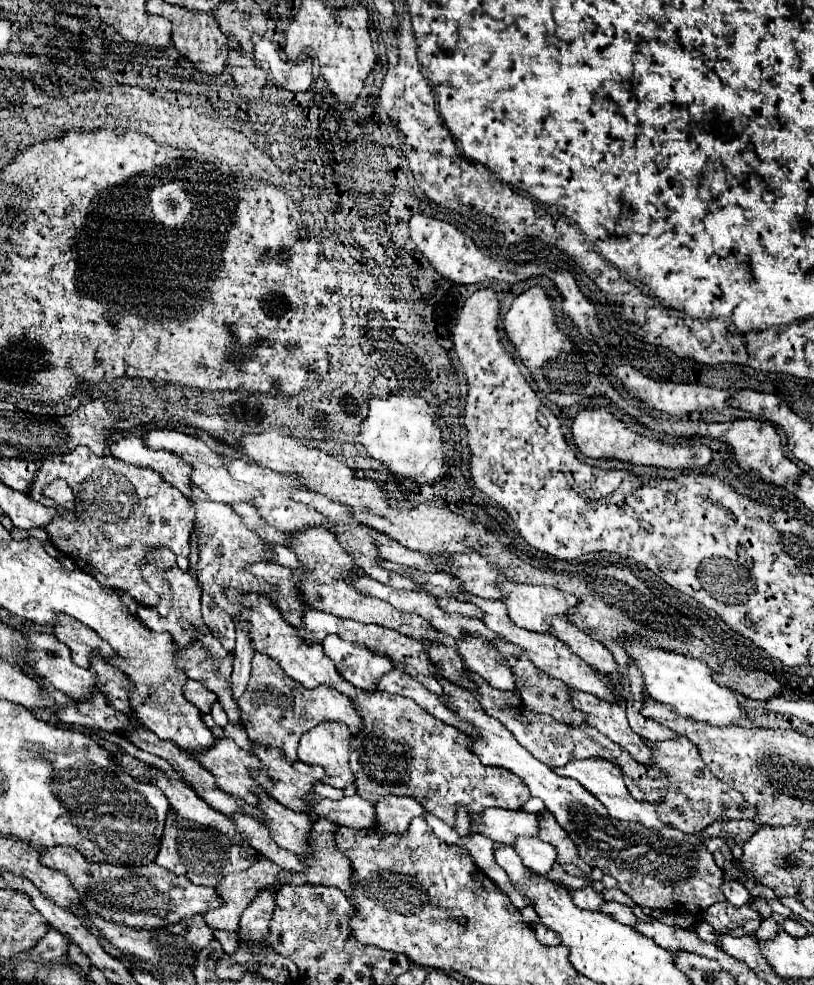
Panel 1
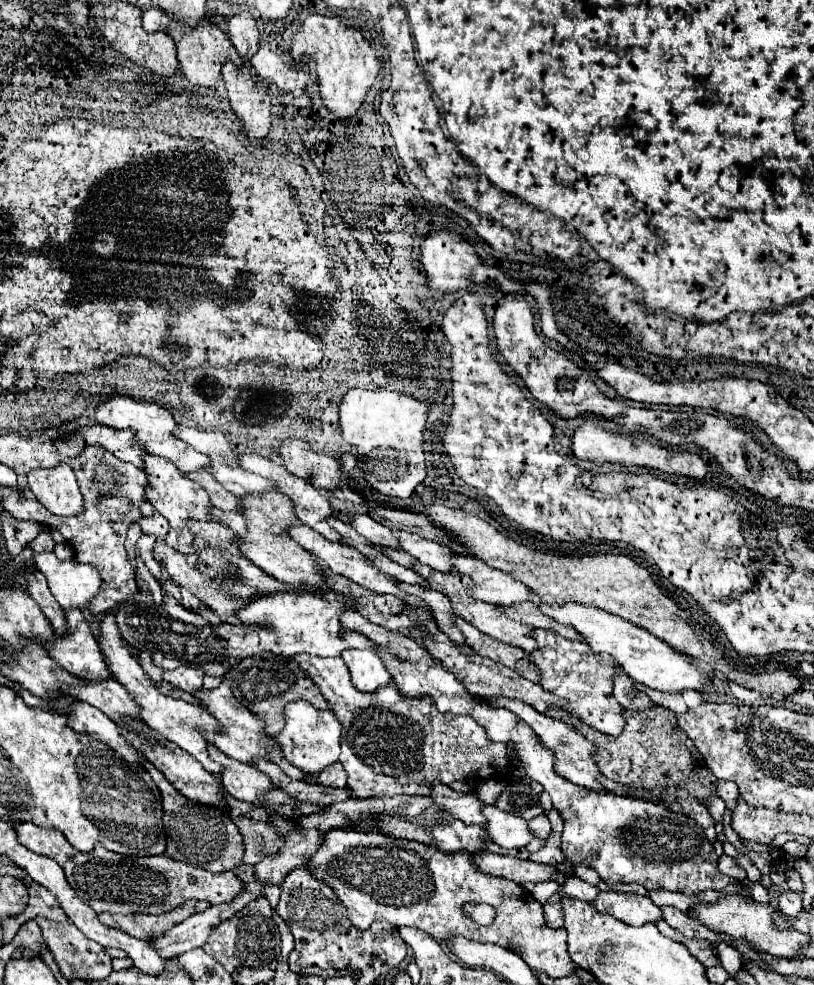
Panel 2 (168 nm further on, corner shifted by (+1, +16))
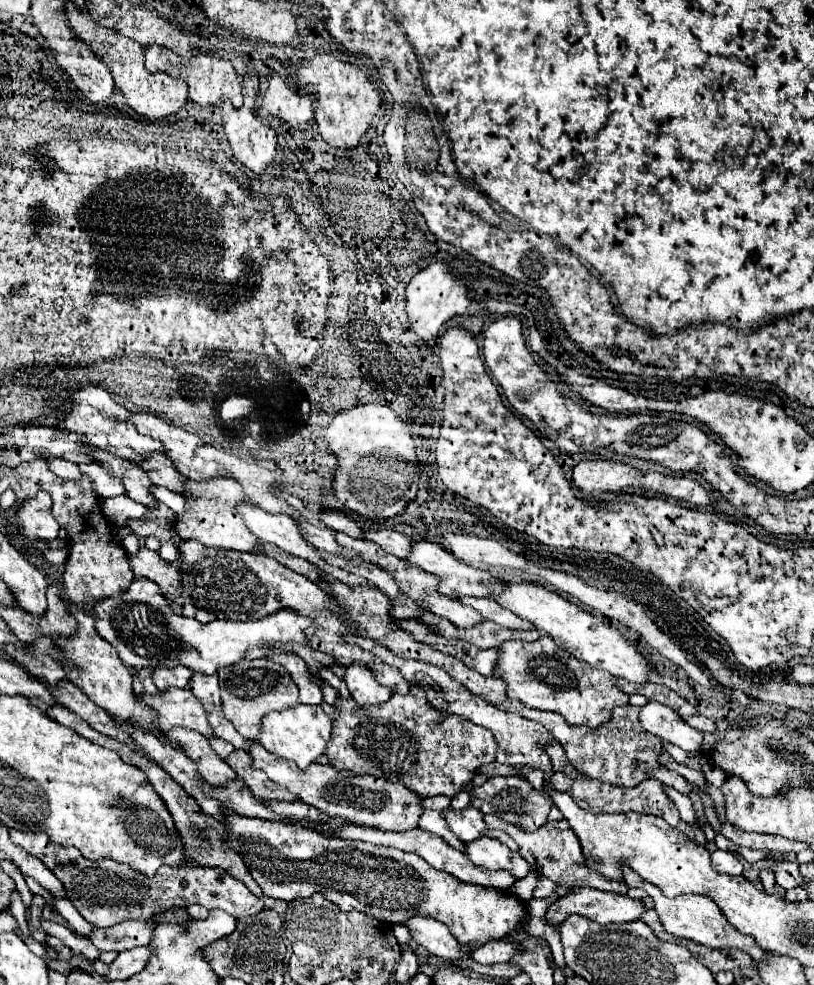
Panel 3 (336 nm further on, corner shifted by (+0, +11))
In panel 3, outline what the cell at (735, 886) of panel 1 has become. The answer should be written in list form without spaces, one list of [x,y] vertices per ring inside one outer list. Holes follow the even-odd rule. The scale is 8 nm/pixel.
[[[714,851],[712,853],[712,867],[718,873],[726,873],[726,875],[742,875],[742,863],[740,859],[732,853],[732,851]]]

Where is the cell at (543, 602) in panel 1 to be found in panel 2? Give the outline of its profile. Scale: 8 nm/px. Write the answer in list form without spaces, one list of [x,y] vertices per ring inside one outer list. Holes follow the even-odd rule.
[[[455,554],[451,558],[451,566],[459,574],[467,574],[473,580],[469,588],[469,596],[475,600],[483,600],[489,604],[515,604],[529,600],[529,588],[515,580],[513,576],[487,566],[483,560],[475,556]]]

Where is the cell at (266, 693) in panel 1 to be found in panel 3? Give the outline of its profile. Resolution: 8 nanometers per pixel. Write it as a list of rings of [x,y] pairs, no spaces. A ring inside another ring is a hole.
[[[266,657],[254,661],[238,661],[232,667],[220,669],[220,693],[222,693],[222,707],[228,721],[236,727],[236,731],[246,739],[256,739],[262,727],[262,717],[272,711],[290,709],[300,703],[298,685],[292,681],[290,673],[280,665]]]

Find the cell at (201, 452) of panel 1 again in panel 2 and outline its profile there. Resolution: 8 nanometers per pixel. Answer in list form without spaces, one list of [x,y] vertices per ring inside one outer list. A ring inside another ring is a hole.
[[[109,396],[107,400],[103,400],[95,414],[93,414],[93,424],[103,424],[103,426],[111,426],[117,430],[133,430],[133,446],[139,446],[141,450],[155,454],[155,456],[163,456],[167,460],[171,460],[173,464],[177,464],[177,468],[181,472],[193,472],[193,470],[207,470],[209,468],[209,458],[197,450],[193,450],[191,446],[187,446],[185,442],[177,440],[171,430],[177,426],[177,422],[173,420],[173,416],[159,404],[153,402],[137,402],[133,398],[127,396]]]

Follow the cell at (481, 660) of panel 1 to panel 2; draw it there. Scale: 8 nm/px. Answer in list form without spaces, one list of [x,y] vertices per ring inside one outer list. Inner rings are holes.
[[[397,582],[397,586],[399,586],[401,590],[405,590],[407,594],[419,596],[425,604],[429,604],[437,628],[439,628],[443,634],[447,634],[453,642],[465,646],[465,640],[463,640],[463,636],[461,636],[461,630],[457,630],[457,626],[453,624],[451,604],[449,604],[449,598],[447,598],[445,594],[435,592],[435,590],[429,590],[429,588],[419,586],[419,584],[403,584],[403,582]]]

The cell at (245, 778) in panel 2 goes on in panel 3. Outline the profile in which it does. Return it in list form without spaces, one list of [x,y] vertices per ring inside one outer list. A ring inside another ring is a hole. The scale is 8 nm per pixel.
[[[170,729],[166,735],[170,739],[176,739],[180,743],[180,749],[198,763],[198,771],[212,787],[226,787],[230,781],[238,779],[234,769],[230,769],[230,765],[226,765],[226,761],[216,755],[202,733],[192,729]]]

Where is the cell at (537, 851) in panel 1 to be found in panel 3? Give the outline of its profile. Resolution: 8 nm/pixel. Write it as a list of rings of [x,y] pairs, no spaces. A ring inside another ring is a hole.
[[[468,807],[460,813],[450,811],[450,809],[446,809],[444,813],[446,813],[448,827],[458,835],[458,839],[476,841],[478,837],[486,837],[488,825],[484,823],[484,813],[482,811],[478,811],[474,807]]]

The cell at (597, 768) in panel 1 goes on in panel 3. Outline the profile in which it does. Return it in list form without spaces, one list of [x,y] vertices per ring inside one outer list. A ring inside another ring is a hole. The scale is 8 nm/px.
[[[350,635],[350,637],[346,637],[346,641],[352,641],[352,643],[360,645],[362,649],[372,651],[372,653],[374,653],[376,657],[380,657],[386,665],[398,667],[398,671],[400,671],[400,673],[404,675],[404,679],[408,679],[408,681],[418,681],[418,679],[416,679],[416,673],[426,673],[426,675],[430,675],[432,681],[434,681],[442,691],[436,693],[434,689],[430,689],[430,687],[426,687],[426,685],[422,683],[428,701],[430,701],[436,709],[440,709],[440,711],[444,711],[444,713],[460,715],[460,717],[464,717],[464,719],[470,719],[470,721],[476,723],[476,725],[482,725],[482,727],[490,729],[490,731],[494,733],[496,741],[498,741],[498,759],[496,759],[498,763],[502,763],[502,765],[512,765],[512,767],[514,767],[514,765],[520,765],[520,767],[522,767],[522,765],[528,765],[528,767],[534,767],[534,769],[544,771],[546,777],[552,777],[552,775],[554,775],[552,765],[550,765],[550,757],[548,757],[548,753],[546,753],[546,743],[554,741],[554,737],[550,737],[550,733],[548,733],[542,725],[538,725],[538,723],[534,723],[534,721],[530,721],[530,719],[524,719],[522,715],[514,715],[514,713],[500,711],[496,705],[490,705],[490,703],[482,701],[482,697],[474,697],[474,693],[466,693],[466,689],[462,689],[462,683],[454,681],[446,671],[442,671],[442,669],[436,667],[436,665],[428,665],[428,663],[420,663],[420,661],[404,661],[404,657],[398,657],[398,655],[390,653],[384,645],[372,643],[370,639],[364,639],[364,637]]]

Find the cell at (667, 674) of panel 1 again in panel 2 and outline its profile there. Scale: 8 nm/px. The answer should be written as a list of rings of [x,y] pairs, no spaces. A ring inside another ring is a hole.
[[[541,602],[539,610],[545,616],[557,620],[559,624],[567,624],[567,626],[575,628],[585,638],[585,644],[591,648],[593,654],[603,652],[603,654],[613,656],[617,660],[617,664],[627,672],[627,676],[631,676],[639,684],[645,684],[645,686],[661,690],[661,692],[677,694],[677,692],[681,692],[681,688],[701,690],[701,686],[707,682],[707,678],[701,678],[701,674],[687,660],[685,654],[675,652],[669,644],[665,644],[657,636],[649,634],[645,628],[635,626],[615,614],[609,614],[595,606],[585,606],[585,604],[575,604],[575,602],[571,602],[571,604]]]

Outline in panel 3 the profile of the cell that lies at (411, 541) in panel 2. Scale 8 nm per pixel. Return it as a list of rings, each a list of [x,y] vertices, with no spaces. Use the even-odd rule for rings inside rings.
[[[370,529],[366,531],[366,539],[378,543],[386,553],[392,553],[400,559],[404,559],[406,553],[410,553],[410,545],[412,545],[410,537],[388,529]]]

